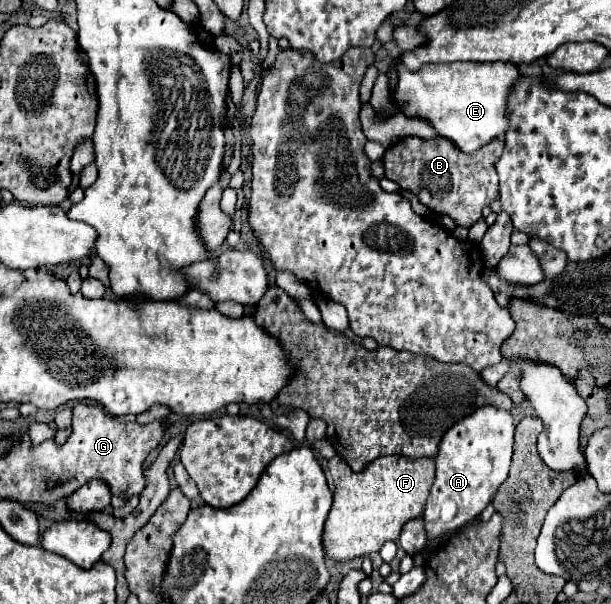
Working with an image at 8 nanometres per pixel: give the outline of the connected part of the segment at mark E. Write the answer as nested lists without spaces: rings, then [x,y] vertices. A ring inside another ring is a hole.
[[[402,63],[396,67],[396,89],[390,93],[394,105],[410,119],[422,119],[432,125],[436,135],[452,141],[460,151],[472,153],[480,149],[484,143],[490,139],[498,137],[504,133],[504,127],[508,127],[508,117],[506,117],[506,97],[514,83],[522,79],[522,73],[516,69],[512,63],[428,63],[422,65],[418,71],[410,71]]]

